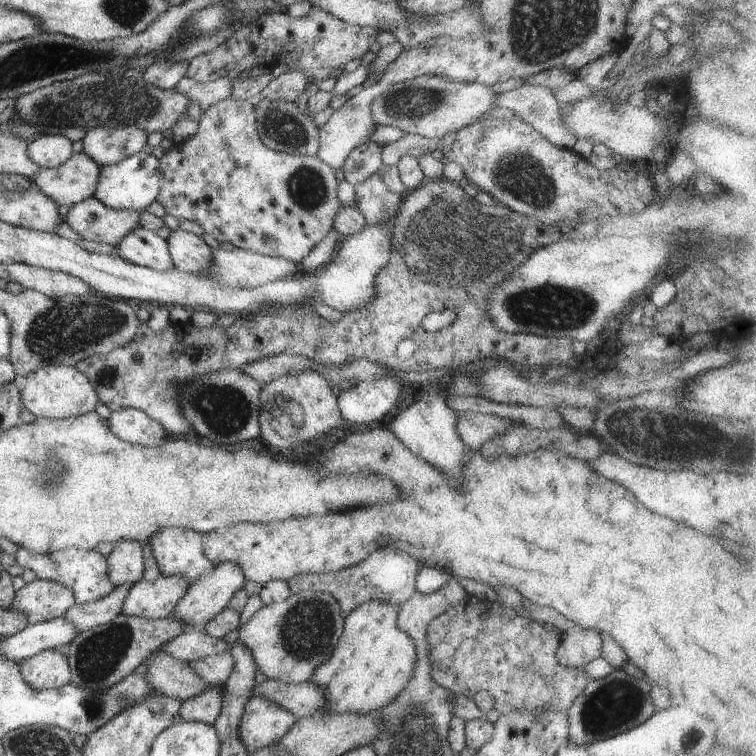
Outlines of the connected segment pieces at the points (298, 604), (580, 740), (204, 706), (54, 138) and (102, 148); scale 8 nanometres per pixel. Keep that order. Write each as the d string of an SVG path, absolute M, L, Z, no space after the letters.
M307 590L291 594L284 602L263 605L238 628L238 639L251 650L257 670L268 679L303 683L332 656L343 633L344 615L332 594Z
M614 669L604 678L587 682L584 690L574 699L567 711L569 722L569 742L572 745L588 745L619 735L624 730L633 729L655 712L650 682L627 674L623 669Z
M208 687L196 696L187 698L179 714L184 721L205 722L214 725L223 705L223 687Z
M44 134L30 142L27 155L39 167L53 169L73 155L72 143L66 136Z
M137 126L94 127L85 131L83 151L101 167L142 151L148 133Z

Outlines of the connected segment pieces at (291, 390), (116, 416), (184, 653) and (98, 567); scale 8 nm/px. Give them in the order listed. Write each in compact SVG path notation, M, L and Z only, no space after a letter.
M314 369L272 379L259 392L260 438L264 438L268 446L290 450L296 444L321 437L332 428L345 424L337 402L337 396L325 376Z
M132 407L113 411L106 421L114 436L142 446L158 446L168 434L160 422Z
M202 628L195 630L184 630L176 638L168 641L166 645L163 645L160 649L157 649L154 653L151 653L150 657L153 657L156 653L166 651L168 654L175 656L177 659L191 663L193 660L206 658L210 655L222 654L230 650L231 645L226 643L225 639L219 639L210 636L204 632Z
M18 547L15 556L15 564L22 568L30 568L37 574L38 579L59 582L72 589L75 596L75 604L94 602L114 590L114 584L110 582L107 573L107 557L100 554L96 549L90 551L70 547L64 550L52 551L51 553L38 553L28 550L27 547Z

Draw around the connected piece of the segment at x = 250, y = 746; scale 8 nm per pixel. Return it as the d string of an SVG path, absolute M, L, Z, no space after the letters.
M254 695L245 704L245 711L240 719L240 740L251 755L260 747L278 744L297 719L272 699Z

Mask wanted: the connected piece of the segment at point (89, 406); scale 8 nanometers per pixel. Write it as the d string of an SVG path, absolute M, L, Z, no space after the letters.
M46 365L22 379L22 406L36 417L65 419L94 411L99 403L98 395L88 377L73 365Z

